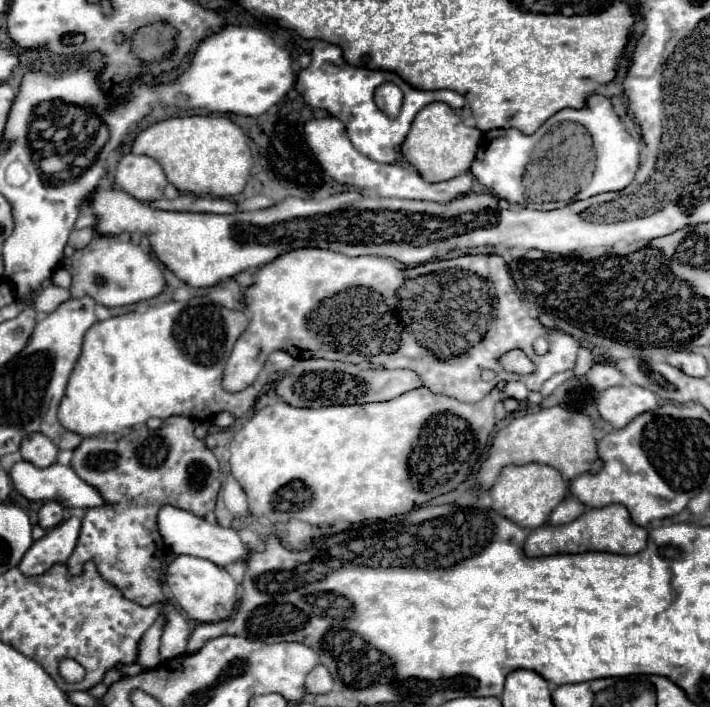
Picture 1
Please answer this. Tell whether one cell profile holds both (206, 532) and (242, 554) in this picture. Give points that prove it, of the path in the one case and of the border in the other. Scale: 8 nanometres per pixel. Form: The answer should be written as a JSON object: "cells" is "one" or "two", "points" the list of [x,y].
{"cells":"one","points":[[225,550]]}

